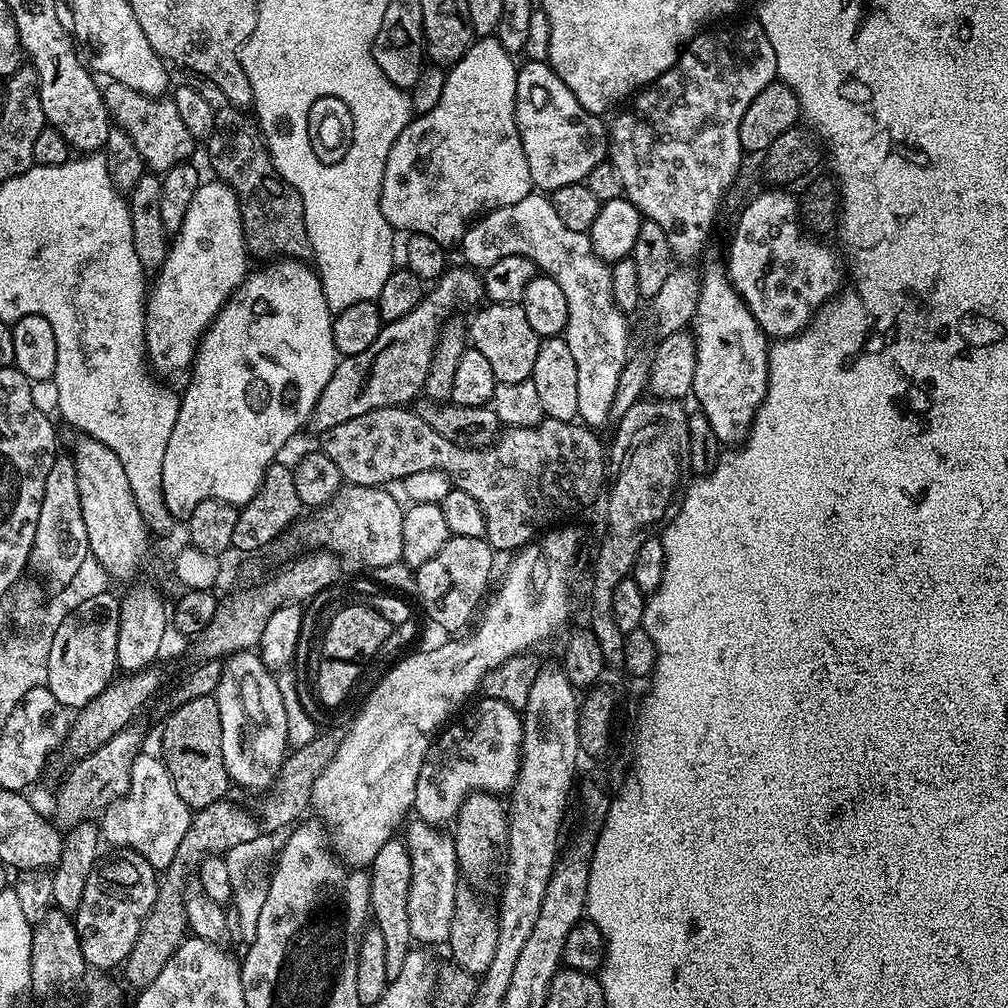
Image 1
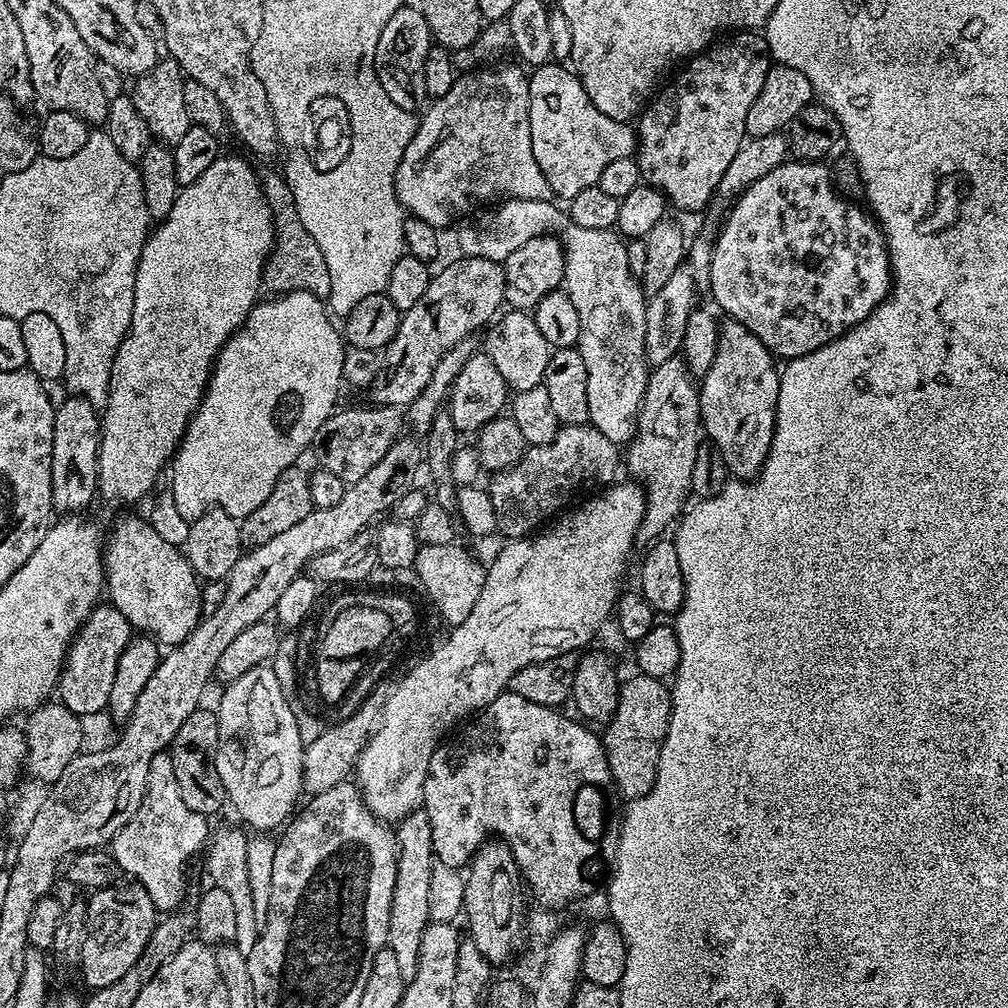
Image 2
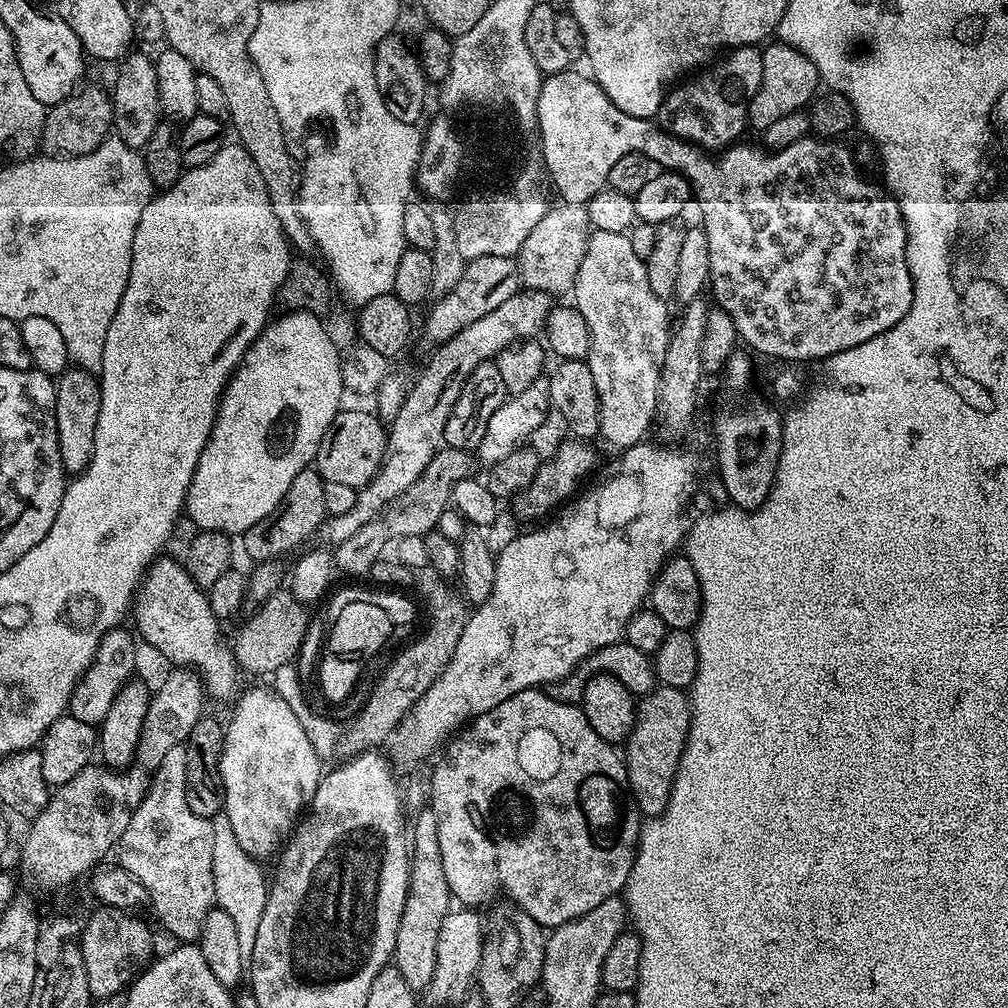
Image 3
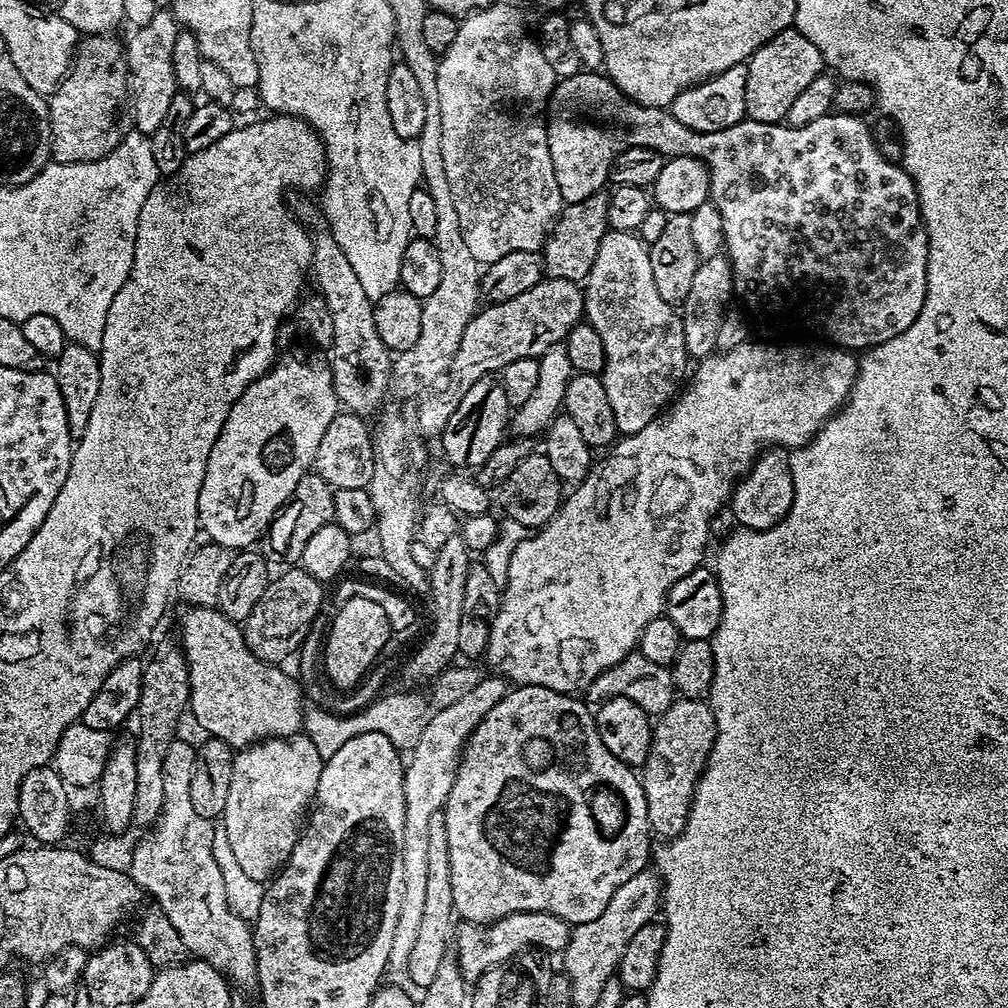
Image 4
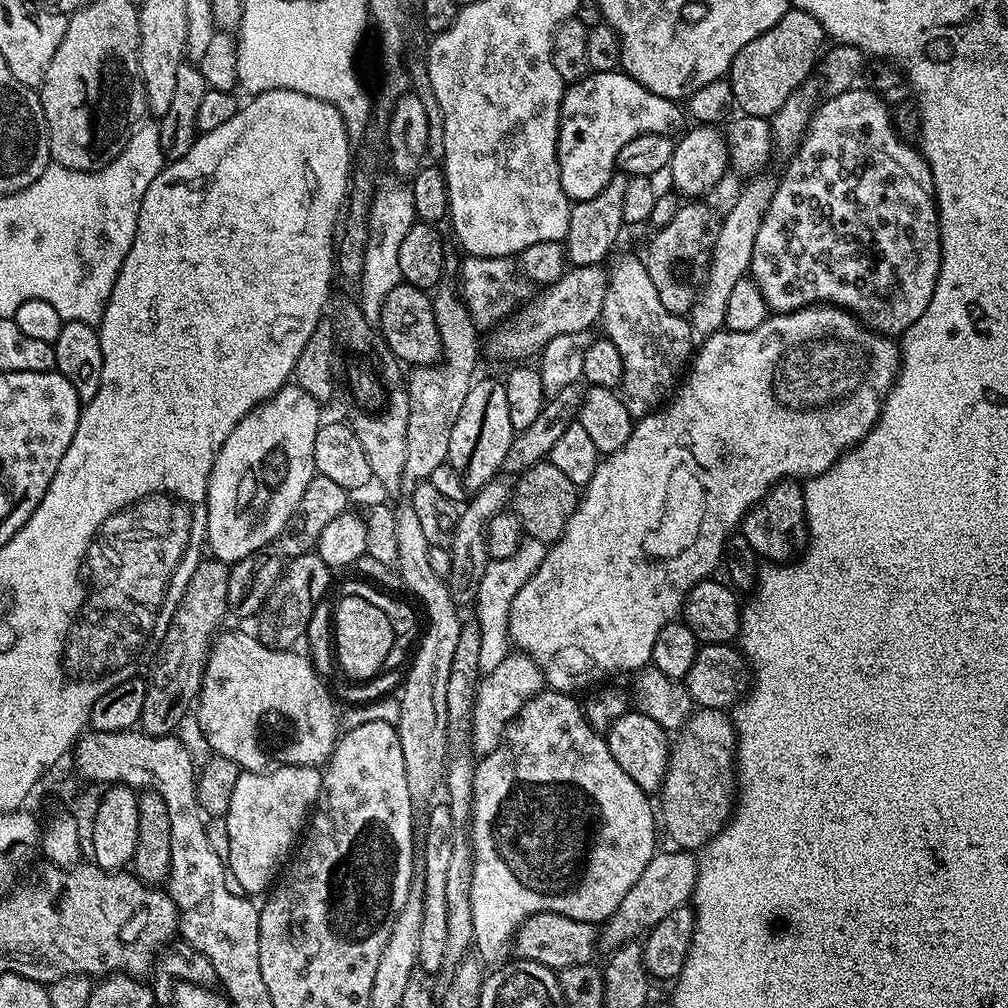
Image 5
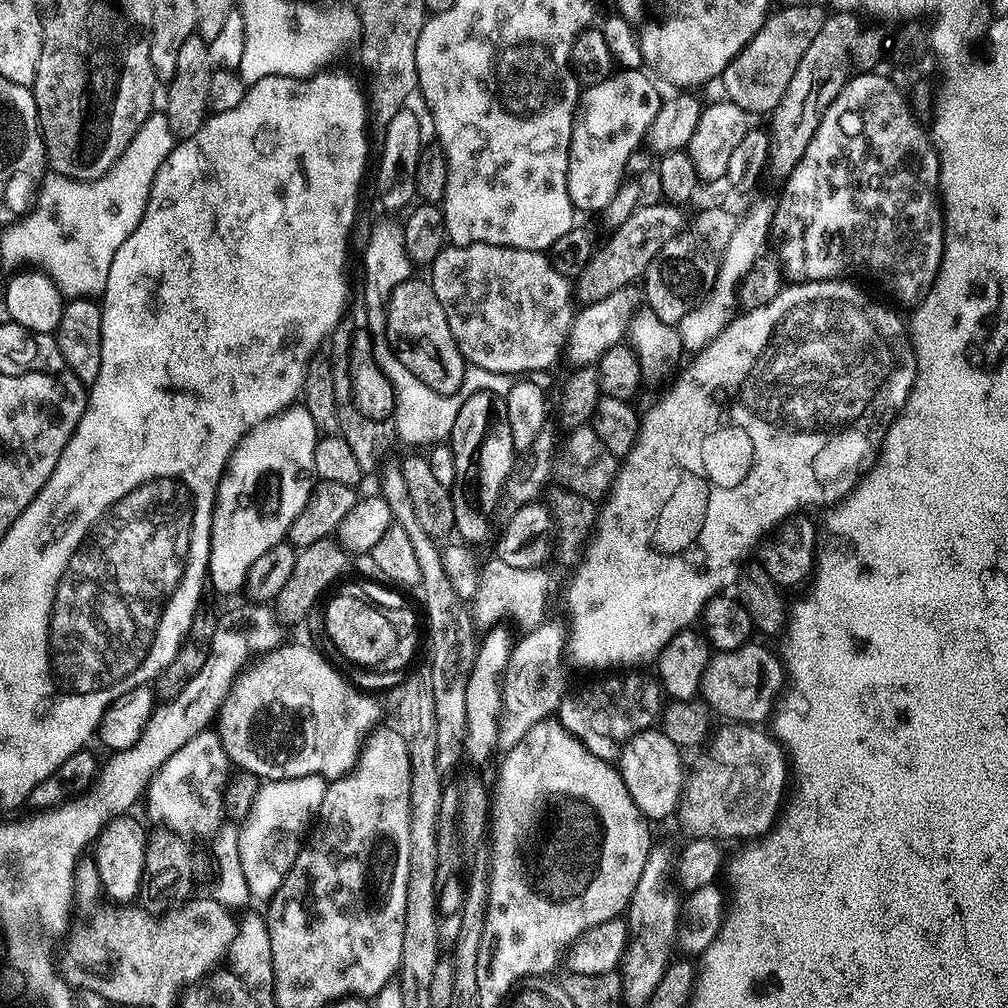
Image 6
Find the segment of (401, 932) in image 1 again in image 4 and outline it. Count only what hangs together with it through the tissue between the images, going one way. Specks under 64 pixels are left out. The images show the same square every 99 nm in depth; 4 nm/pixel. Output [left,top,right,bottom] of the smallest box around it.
[407,811,454,990]

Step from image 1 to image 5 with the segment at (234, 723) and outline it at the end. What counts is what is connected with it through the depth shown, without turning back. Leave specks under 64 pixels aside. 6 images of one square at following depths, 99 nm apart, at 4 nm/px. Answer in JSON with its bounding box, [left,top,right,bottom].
[222,764,322,894]

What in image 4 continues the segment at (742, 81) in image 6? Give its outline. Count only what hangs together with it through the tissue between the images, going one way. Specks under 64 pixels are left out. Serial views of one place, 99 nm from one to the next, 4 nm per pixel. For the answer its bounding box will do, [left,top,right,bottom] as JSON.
[746,27,826,124]

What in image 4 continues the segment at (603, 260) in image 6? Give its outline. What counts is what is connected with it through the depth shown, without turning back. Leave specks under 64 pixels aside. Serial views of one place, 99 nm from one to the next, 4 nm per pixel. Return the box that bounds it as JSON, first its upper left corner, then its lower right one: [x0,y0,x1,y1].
[415,277,584,437]

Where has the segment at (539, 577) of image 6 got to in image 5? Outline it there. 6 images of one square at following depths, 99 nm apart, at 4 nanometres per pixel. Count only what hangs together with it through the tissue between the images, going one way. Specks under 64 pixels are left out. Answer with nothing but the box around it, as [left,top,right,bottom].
[474,537,548,675]

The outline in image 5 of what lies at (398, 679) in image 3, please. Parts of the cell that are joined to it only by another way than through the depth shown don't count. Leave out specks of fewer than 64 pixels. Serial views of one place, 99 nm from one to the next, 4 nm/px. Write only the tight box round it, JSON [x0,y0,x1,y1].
[446,475,514,605]

